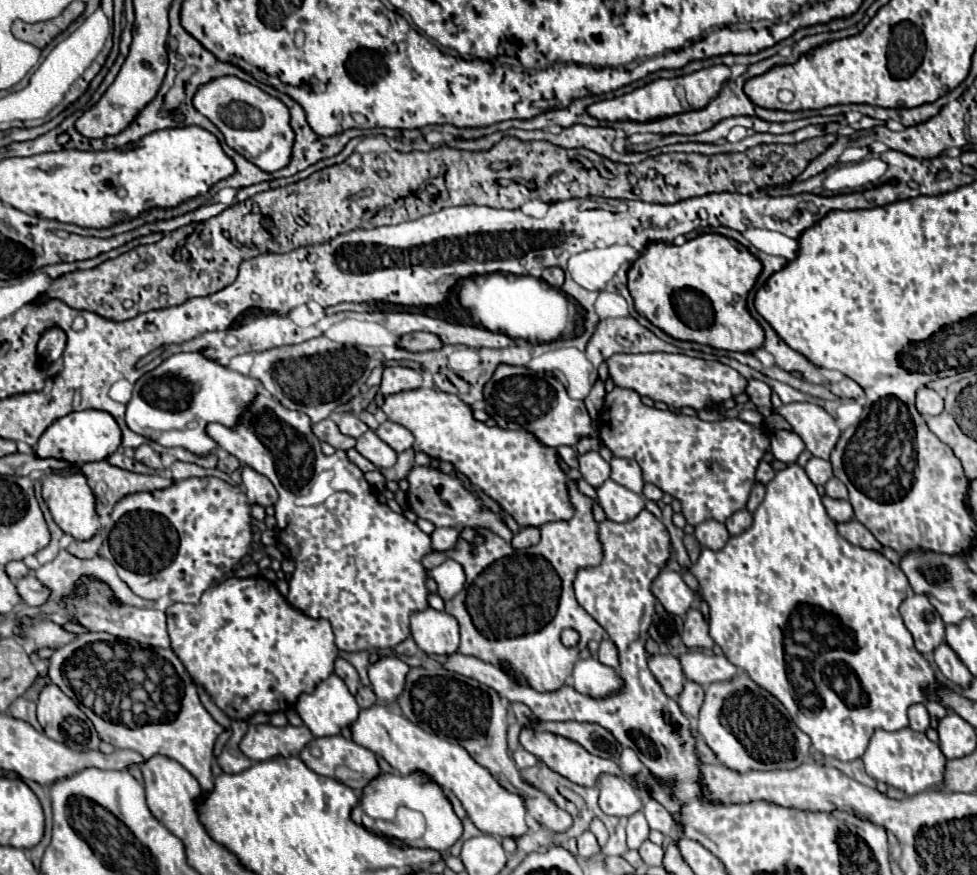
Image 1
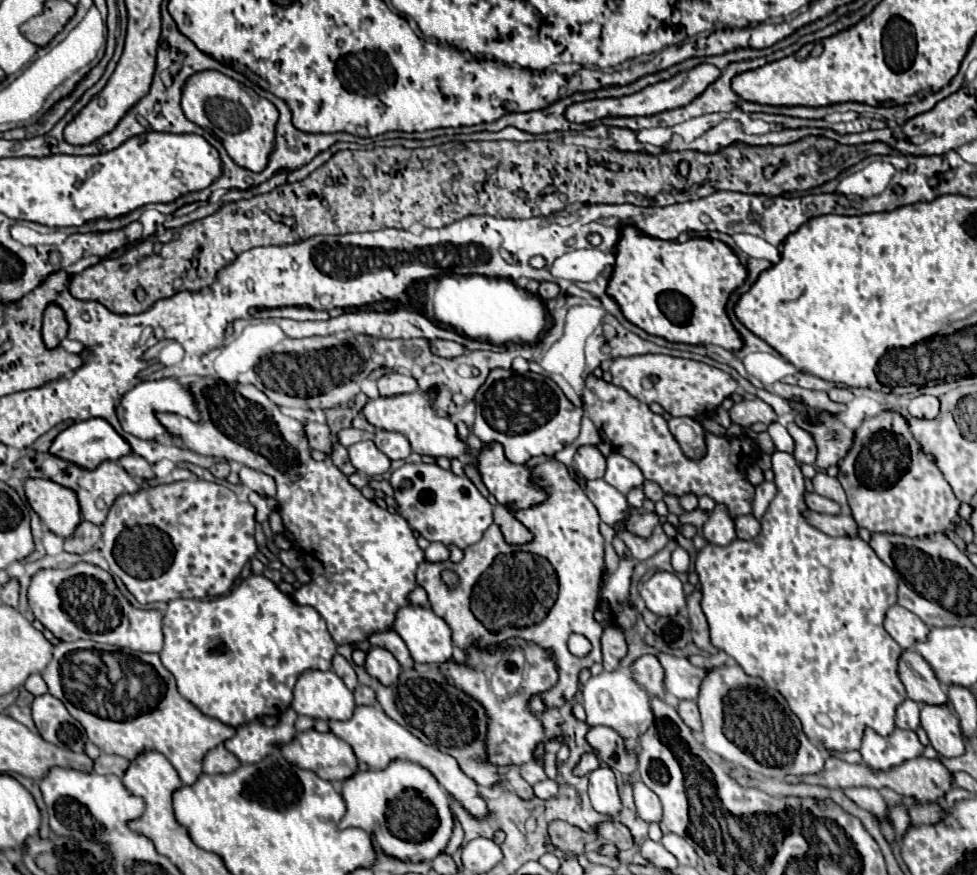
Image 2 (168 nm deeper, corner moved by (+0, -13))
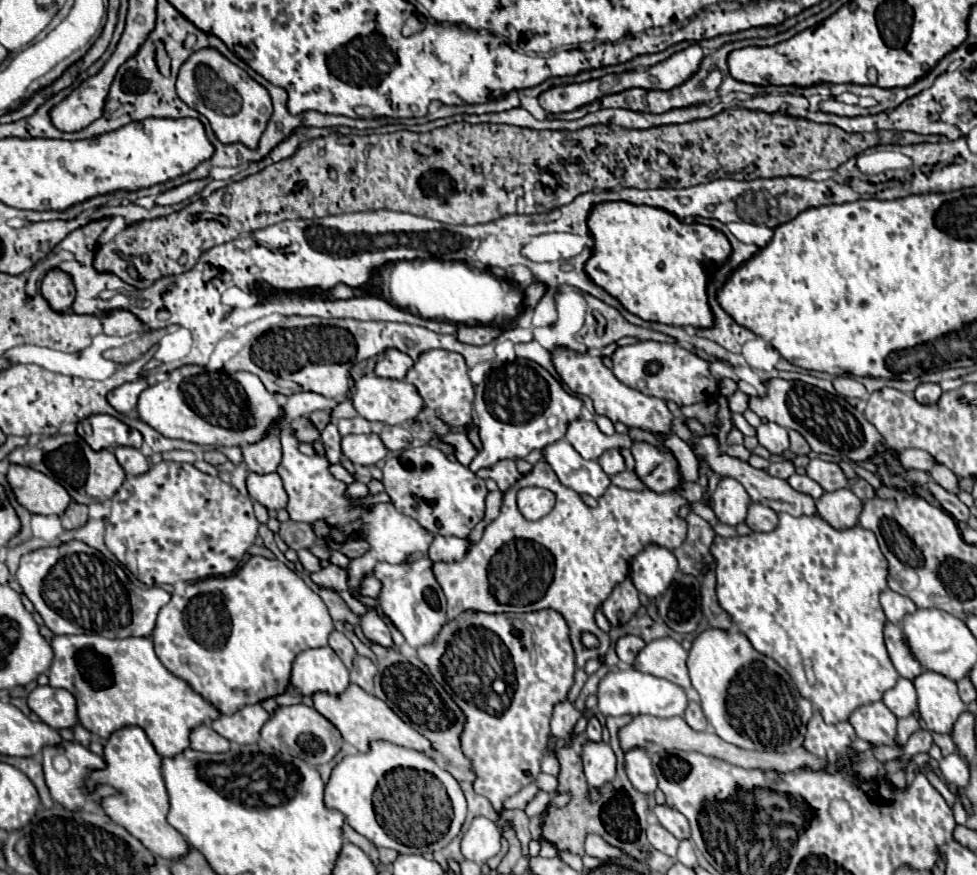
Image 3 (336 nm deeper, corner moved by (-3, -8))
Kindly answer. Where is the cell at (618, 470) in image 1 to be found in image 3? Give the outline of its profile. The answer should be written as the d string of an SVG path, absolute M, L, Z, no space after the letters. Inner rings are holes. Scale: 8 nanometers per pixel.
M607 449L601 457L597 457L597 463L601 465L601 469L607 475L617 475L617 473L625 471L625 461L623 461L619 449Z

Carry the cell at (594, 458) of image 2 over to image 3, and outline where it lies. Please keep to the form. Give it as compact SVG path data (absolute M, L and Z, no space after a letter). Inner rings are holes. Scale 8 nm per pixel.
M575 419L569 423L565 439L575 447L575 451L585 459L597 459L605 449L611 447L631 447L631 437L627 433L615 433L613 437L603 435L595 421Z

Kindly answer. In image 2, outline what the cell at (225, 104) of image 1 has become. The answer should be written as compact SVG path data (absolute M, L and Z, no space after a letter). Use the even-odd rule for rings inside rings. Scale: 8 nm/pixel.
M198 72L190 76L184 86L182 110L190 122L206 128L218 140L222 140L222 146L238 166L250 172L262 172L268 166L276 148L274 140L278 110L272 102L258 96L254 90L220 72Z

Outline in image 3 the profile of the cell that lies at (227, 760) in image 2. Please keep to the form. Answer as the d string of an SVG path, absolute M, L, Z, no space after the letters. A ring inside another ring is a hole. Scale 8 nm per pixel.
M197 725L193 731L191 731L191 735L189 735L189 741L191 741L191 745L189 747L193 747L193 749L197 749L197 751L213 751L213 753L217 753L217 751L227 751L229 749L229 741L225 739L225 737L221 737L221 735L217 735L209 725Z

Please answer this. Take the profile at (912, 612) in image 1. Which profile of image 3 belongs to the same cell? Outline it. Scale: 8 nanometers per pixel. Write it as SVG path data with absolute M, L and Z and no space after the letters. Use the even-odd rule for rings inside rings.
M891 589L881 591L881 607L883 607L883 611L885 611L887 621L897 623L897 625L901 623L903 615L907 615L909 611L915 611L915 609L917 609L915 603L913 603L909 597L899 595L899 593L891 591Z

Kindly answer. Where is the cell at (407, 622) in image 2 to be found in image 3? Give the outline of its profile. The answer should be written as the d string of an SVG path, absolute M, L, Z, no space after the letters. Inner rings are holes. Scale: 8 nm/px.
M419 555L413 561L403 561L399 565L377 563L373 577L381 581L381 591L375 597L377 607L393 621L411 647L421 647L437 635L437 631L447 623L445 617L445 595L433 575L433 561L427 555Z

